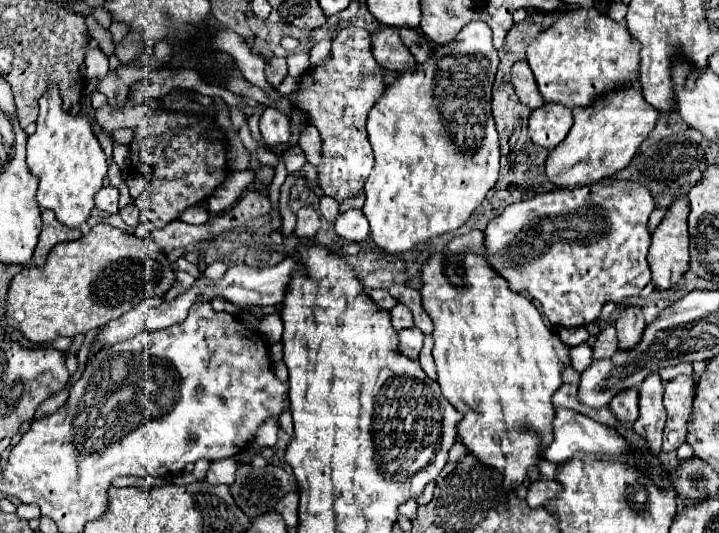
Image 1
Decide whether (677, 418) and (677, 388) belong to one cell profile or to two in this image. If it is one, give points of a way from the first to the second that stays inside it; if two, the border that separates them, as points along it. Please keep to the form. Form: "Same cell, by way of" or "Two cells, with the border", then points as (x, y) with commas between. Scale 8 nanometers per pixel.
Same cell, by way of (671, 394)

